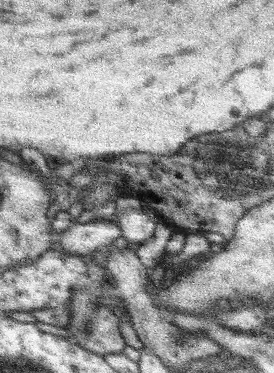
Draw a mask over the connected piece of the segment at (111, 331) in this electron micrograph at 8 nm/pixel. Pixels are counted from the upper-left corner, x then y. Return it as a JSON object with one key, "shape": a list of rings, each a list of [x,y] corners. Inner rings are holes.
{"shape":[[[110,282],[104,288],[98,288],[91,284],[86,290],[80,290],[76,292],[74,300],[67,304],[67,308],[71,309],[71,322],[65,326],[66,331],[70,332],[69,340],[74,344],[79,344],[91,350],[93,353],[97,352],[102,356],[108,354],[121,353],[126,350],[126,340],[122,336],[122,322],[120,322],[120,316],[114,312],[118,305],[125,306],[126,311],[130,316],[127,303],[120,298],[120,292],[115,288],[114,284]]]}

